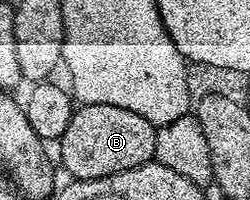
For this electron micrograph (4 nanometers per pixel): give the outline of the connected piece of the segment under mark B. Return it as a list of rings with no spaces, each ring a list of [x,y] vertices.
[[[82,104],[75,109],[72,120],[68,120],[68,128],[64,128],[64,136],[57,143],[58,154],[71,179],[96,180],[116,172],[128,172],[151,161],[156,152],[156,134],[154,125],[144,120],[144,116],[128,112],[128,108],[116,108],[116,104]]]

